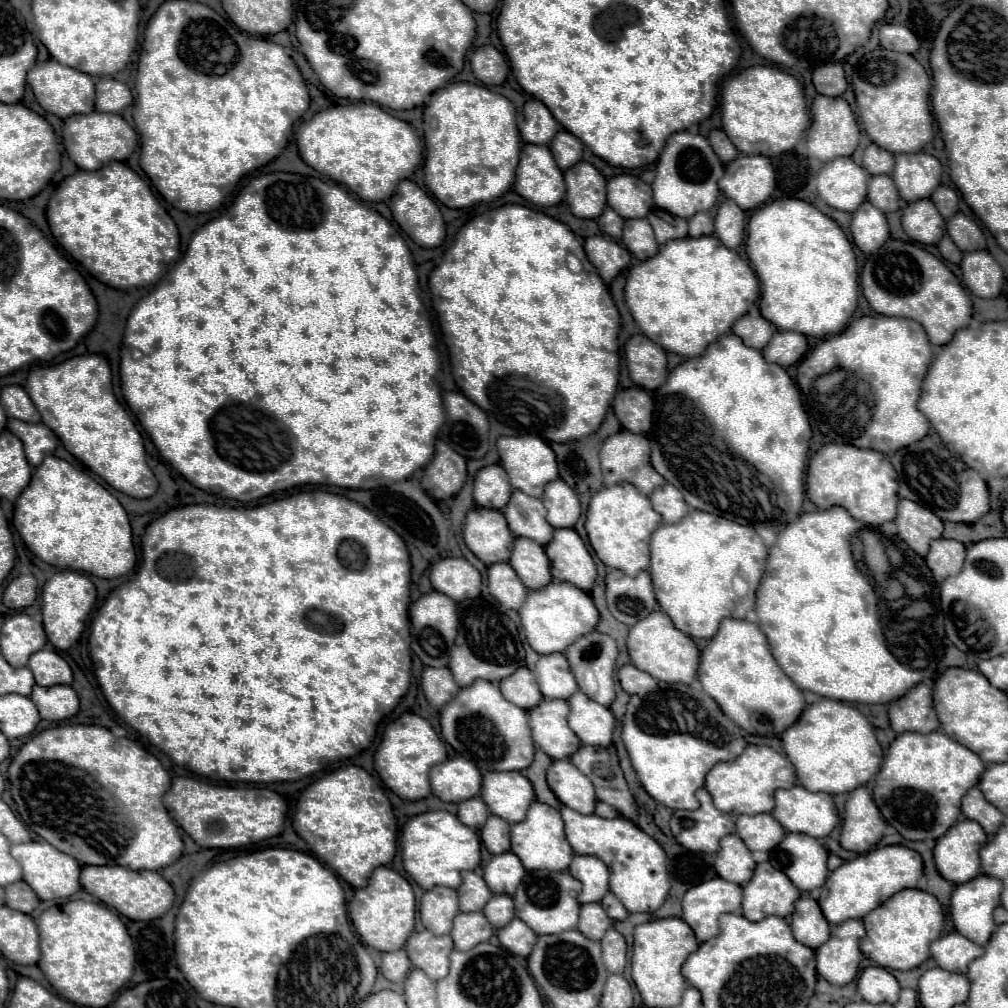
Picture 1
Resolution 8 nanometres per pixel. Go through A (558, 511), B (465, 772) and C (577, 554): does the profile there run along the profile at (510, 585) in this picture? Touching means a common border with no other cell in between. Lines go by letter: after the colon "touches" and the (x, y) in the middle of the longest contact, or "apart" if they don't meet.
A: apart
B: apart
C: apart

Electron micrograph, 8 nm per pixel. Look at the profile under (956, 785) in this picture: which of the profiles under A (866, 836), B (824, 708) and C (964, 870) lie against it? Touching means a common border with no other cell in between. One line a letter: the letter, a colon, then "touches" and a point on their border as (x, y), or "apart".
A: touches (878, 808)
B: touches (879, 768)
C: touches (947, 830)

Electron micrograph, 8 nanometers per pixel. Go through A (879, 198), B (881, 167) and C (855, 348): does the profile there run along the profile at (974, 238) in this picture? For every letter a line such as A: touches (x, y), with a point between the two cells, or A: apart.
A: apart
B: apart
C: apart

